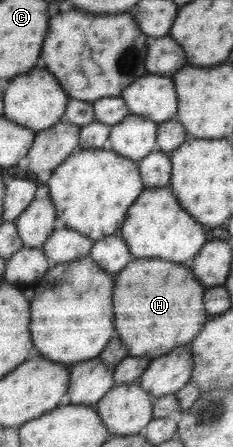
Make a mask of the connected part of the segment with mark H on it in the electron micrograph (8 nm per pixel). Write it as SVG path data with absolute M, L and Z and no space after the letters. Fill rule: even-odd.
M132 258L114 279L115 331L131 357L152 360L189 344L209 320L204 306L207 288L197 281L187 264Z

